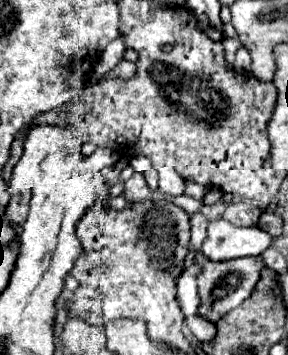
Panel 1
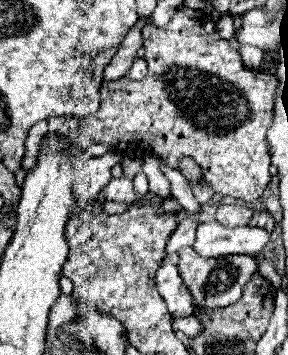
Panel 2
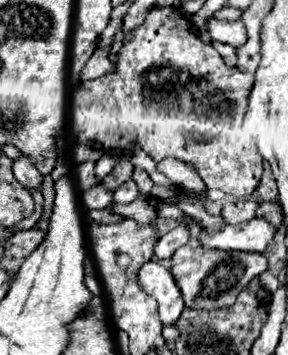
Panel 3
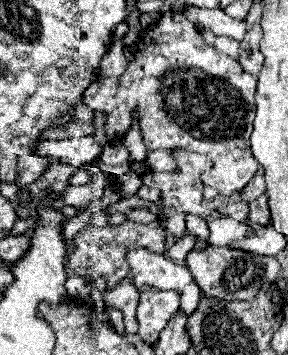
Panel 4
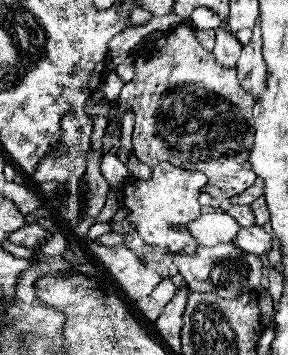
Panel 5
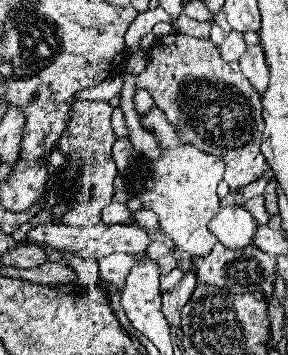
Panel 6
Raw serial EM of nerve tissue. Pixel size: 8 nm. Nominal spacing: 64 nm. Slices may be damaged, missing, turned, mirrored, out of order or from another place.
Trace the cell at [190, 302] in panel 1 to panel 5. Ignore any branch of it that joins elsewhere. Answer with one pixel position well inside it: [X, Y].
[132, 282]

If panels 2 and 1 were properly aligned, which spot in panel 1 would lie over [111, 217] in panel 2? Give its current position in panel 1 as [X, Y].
[122, 217]

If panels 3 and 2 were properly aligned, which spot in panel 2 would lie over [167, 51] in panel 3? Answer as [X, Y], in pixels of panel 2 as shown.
[191, 54]

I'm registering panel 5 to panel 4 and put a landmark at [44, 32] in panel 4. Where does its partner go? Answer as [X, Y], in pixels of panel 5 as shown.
[46, 41]

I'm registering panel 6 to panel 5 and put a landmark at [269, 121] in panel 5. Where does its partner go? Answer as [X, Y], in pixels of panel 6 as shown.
[275, 104]

